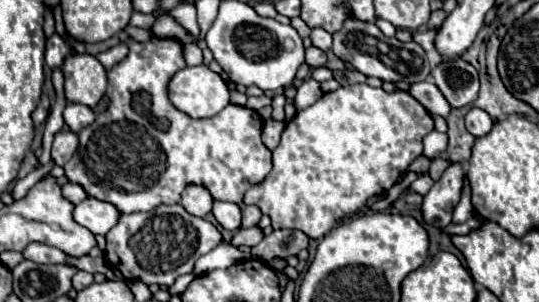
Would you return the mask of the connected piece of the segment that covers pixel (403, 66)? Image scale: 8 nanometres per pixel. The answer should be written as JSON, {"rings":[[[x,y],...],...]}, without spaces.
{"rings":[[[347,19],[343,23],[341,31],[337,31],[337,35],[333,35],[331,51],[345,63],[351,63],[359,73],[363,73],[367,77],[379,77],[381,81],[391,81],[391,83],[403,81],[407,85],[413,85],[417,81],[429,79],[429,73],[431,73],[427,55],[421,45],[417,45],[415,41],[401,43],[395,37],[389,39],[379,31],[379,27],[375,23],[367,23],[367,21],[359,21],[359,19]]]}

